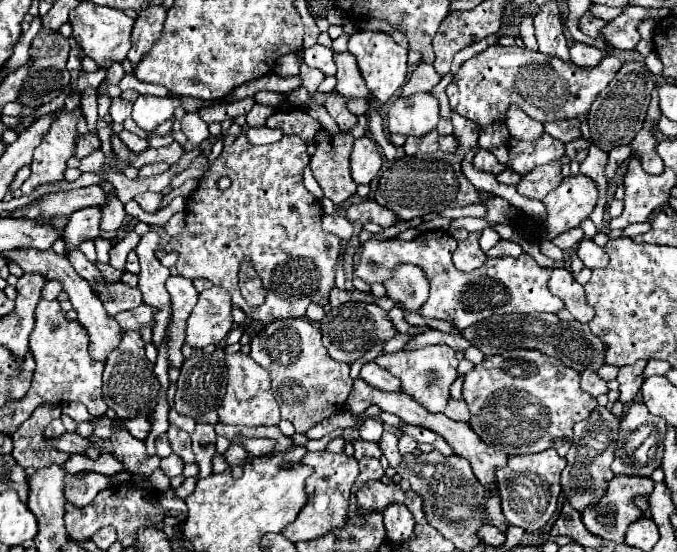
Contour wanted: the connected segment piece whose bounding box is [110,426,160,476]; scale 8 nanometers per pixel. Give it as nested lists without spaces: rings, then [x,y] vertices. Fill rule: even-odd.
[[[122,426],[112,432],[110,442],[112,442],[112,450],[114,450],[116,458],[122,460],[132,472],[140,472],[140,474],[150,476],[154,472],[154,468],[160,466],[160,458],[158,456],[148,458],[146,444],[136,438],[130,438],[130,432]]]

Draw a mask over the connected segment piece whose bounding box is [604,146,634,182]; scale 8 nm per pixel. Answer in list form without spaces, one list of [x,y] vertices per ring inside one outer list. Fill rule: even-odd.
[[[618,146],[618,148],[614,148],[614,150],[608,154],[608,166],[606,166],[606,170],[604,170],[604,172],[606,172],[606,180],[612,182],[616,170],[620,168],[620,164],[624,164],[624,162],[630,160],[630,158],[634,158],[634,152],[632,152],[630,146]]]

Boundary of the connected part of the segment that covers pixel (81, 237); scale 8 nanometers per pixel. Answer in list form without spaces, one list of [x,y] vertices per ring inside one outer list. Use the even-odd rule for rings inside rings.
[[[94,206],[86,208],[86,210],[78,210],[76,214],[70,216],[68,226],[64,228],[66,256],[72,250],[78,250],[80,242],[98,238],[98,234],[100,234],[100,228],[98,228],[100,226],[100,216],[102,216],[102,210],[94,210]],[[70,234],[72,234],[72,240],[70,240]],[[70,242],[72,242],[72,246],[70,246]]]

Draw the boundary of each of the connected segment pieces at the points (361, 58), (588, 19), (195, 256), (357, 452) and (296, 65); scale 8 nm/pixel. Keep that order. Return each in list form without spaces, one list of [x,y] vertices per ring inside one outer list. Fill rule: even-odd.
[[[368,30],[356,32],[348,42],[348,52],[356,58],[362,78],[366,80],[366,86],[378,104],[386,104],[406,82],[408,50],[398,46],[390,36],[382,32],[368,32]]]
[[[588,10],[588,12],[580,18],[580,22],[578,22],[578,28],[580,28],[584,34],[592,36],[592,38],[600,38],[602,26],[606,26],[606,24],[604,24],[604,22],[598,22],[598,18],[594,18],[590,10]]]
[[[244,134],[238,136],[230,146],[224,146],[224,148],[222,148],[222,154],[212,162],[212,166],[210,166],[210,170],[206,172],[204,180],[200,180],[198,188],[188,196],[186,208],[184,208],[186,226],[184,226],[184,230],[182,230],[178,236],[170,238],[168,244],[164,246],[164,252],[178,252],[178,262],[176,262],[178,274],[182,274],[184,278],[190,278],[190,280],[206,278],[206,280],[210,280],[214,286],[226,288],[226,290],[230,292],[230,296],[232,296],[234,306],[240,308],[240,310],[242,310],[246,316],[250,316],[252,320],[258,320],[258,322],[262,322],[262,324],[270,324],[270,322],[282,320],[282,318],[302,318],[304,312],[306,312],[306,308],[308,308],[308,304],[312,304],[312,302],[314,302],[314,304],[320,304],[320,306],[328,304],[328,292],[330,292],[330,288],[332,288],[332,284],[334,284],[334,266],[336,266],[336,258],[338,258],[338,252],[340,252],[340,238],[322,230],[322,216],[324,216],[322,206],[320,206],[320,202],[304,188],[302,174],[304,174],[304,168],[306,168],[310,162],[310,156],[308,152],[306,152],[306,148],[308,148],[308,146],[306,146],[306,142],[304,142],[300,136],[284,136],[282,140],[278,140],[278,142],[274,142],[274,144],[266,144],[266,146],[254,146],[254,144],[248,142],[248,138],[246,138]],[[222,176],[230,178],[230,182],[232,182],[226,190],[220,190],[220,188],[218,188],[218,180],[220,180]],[[244,258],[252,258],[252,264],[254,264],[256,272],[260,274],[260,278],[262,278],[262,282],[264,282],[264,288],[266,288],[266,292],[268,292],[268,294],[266,294],[266,302],[264,302],[262,306],[258,306],[258,308],[246,306],[246,300],[242,298],[240,288],[238,288],[238,270],[240,270],[238,266],[240,266],[240,262],[242,262]]]
[[[356,438],[352,442],[352,446],[354,446],[354,458],[356,460],[360,460],[364,456],[376,456],[376,458],[380,458],[380,446],[376,442],[366,442],[362,438]]]
[[[294,52],[282,56],[276,64],[276,74],[278,76],[296,76],[298,72],[300,72],[300,62],[298,62],[298,56]]]

